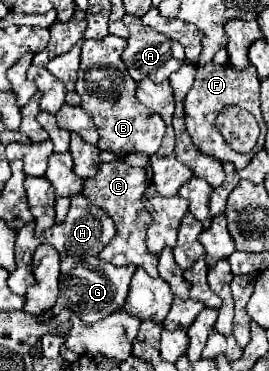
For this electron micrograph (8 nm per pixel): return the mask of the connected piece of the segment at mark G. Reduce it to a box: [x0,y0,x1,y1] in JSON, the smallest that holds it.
[52,257,136,325]

